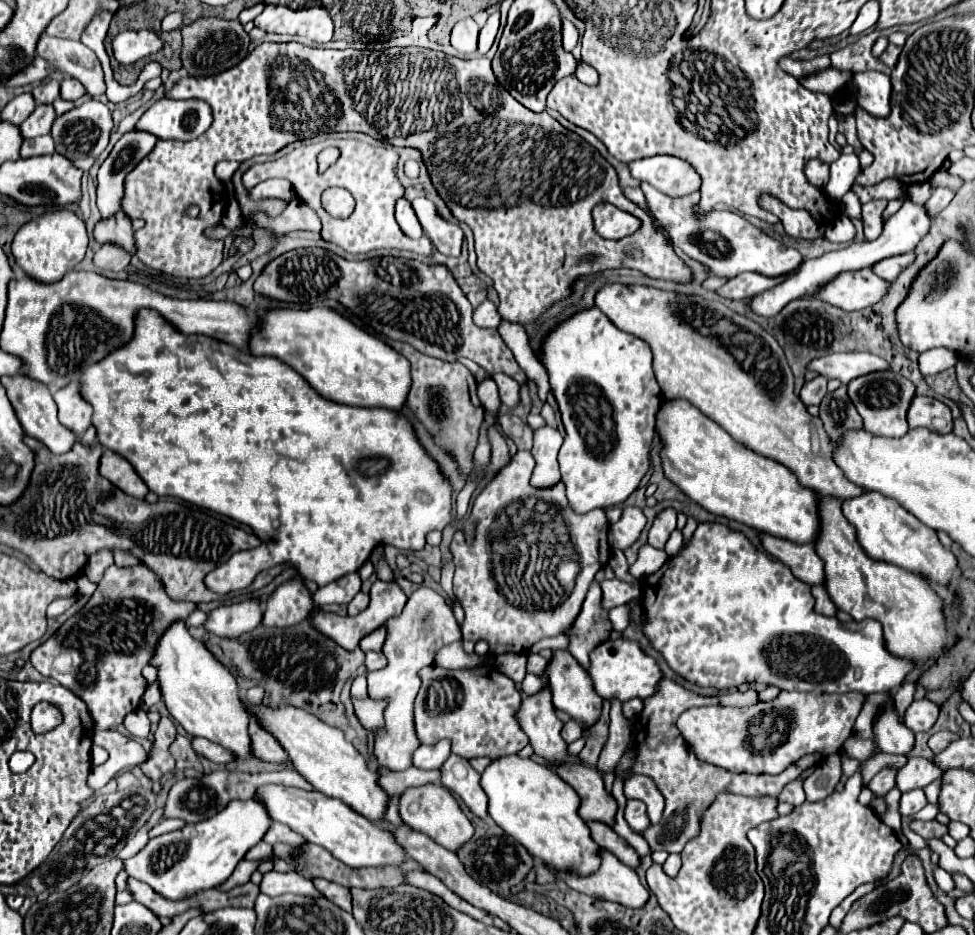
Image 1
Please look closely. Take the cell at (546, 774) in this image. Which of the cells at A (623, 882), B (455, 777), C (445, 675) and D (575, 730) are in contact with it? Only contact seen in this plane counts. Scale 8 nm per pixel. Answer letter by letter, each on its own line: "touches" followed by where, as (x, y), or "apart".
A: touches (577, 872)
B: touches (485, 795)
C: touches (504, 755)
D: apart

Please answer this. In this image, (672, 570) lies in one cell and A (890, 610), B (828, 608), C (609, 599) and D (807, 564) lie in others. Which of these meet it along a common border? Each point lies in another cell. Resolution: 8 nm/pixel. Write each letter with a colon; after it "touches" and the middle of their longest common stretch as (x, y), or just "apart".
A: touches (885, 641)
B: touches (814, 605)
C: touches (641, 588)
D: touches (788, 566)

